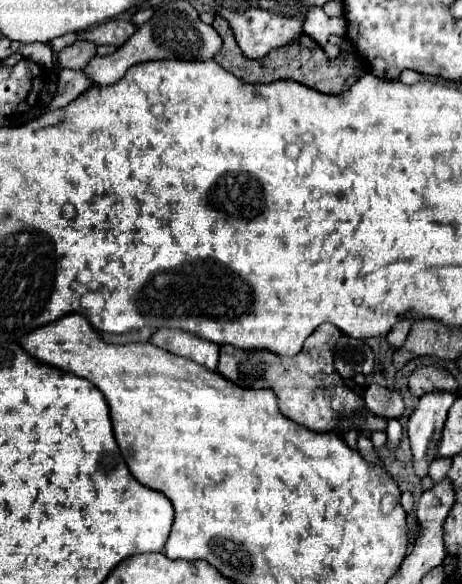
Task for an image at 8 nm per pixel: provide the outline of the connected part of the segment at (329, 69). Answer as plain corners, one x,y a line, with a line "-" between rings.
216,16
214,20
214,30
220,34
220,38
224,40
224,46
222,50
216,54
216,62
230,74
234,74
236,78
244,80
244,82
250,82
250,84
268,84
268,82
274,82
274,80
294,80
294,82
300,82
300,84
306,84
318,92
324,92
324,94
340,94
342,92
342,86
344,82
350,78
350,74
358,74
358,68
362,68
362,62
358,56
350,56
346,60
326,60
326,54
322,50
322,46
318,42
314,42
308,34
302,34
300,40
296,42
290,42
288,46
282,46
282,48
276,48
272,52
268,52
264,58
258,58
258,60
250,60
250,58
244,58
244,54
240,54
240,48
236,46
236,38
232,34
232,28
228,26
228,20
222,18
222,16

